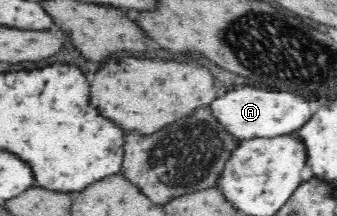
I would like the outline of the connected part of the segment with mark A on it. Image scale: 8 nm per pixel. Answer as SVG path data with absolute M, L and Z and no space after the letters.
M239 87L235 91L229 91L223 97L217 97L211 103L211 113L217 119L217 123L229 131L233 139L255 139L255 137L279 137L279 135L291 135L297 129L301 129L311 119L309 103L305 103L301 97L281 91L261 91L253 87Z

